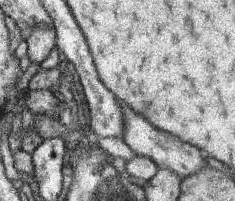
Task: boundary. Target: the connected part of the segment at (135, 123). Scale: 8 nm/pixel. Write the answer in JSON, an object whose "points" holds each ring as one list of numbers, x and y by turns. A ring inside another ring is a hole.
{"points":[[122,103,121,105,125,120,124,142,136,154,152,158,154,162,157,162,160,169,170,168,170,170,180,174,183,179,203,170,206,166,206,158,202,156,202,152,198,148,194,148,190,144,184,144,176,136,172,136,172,134,168,134,168,132,158,128,156,124,146,120,142,114,134,112,128,104]]}

